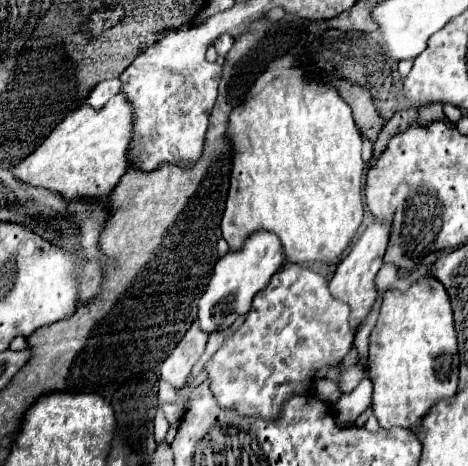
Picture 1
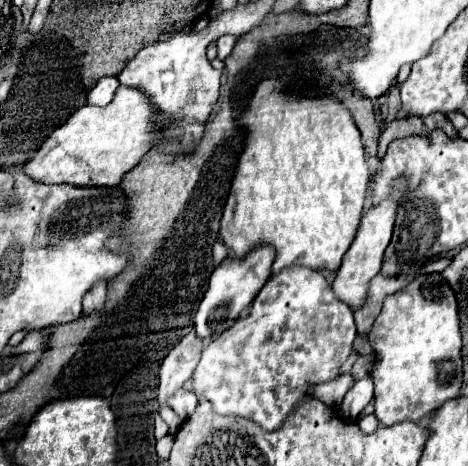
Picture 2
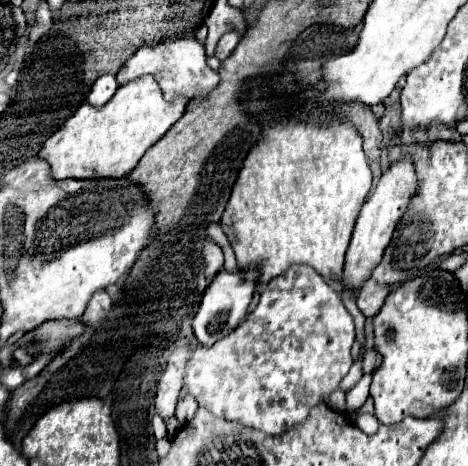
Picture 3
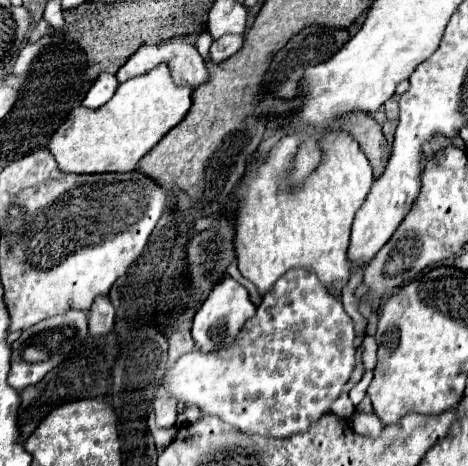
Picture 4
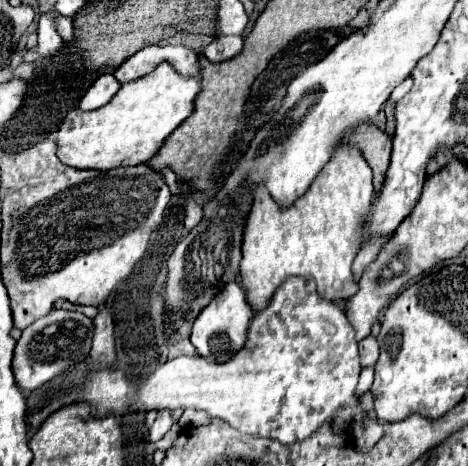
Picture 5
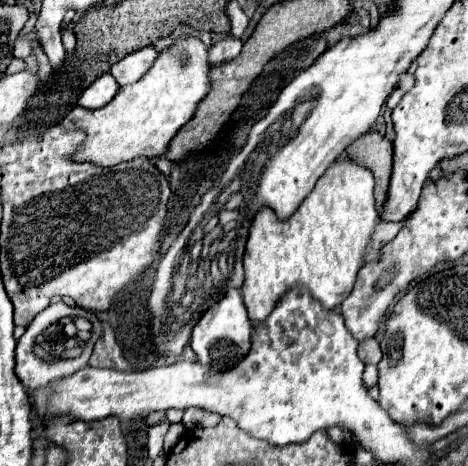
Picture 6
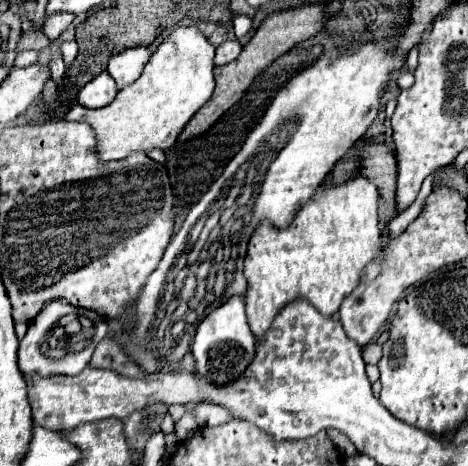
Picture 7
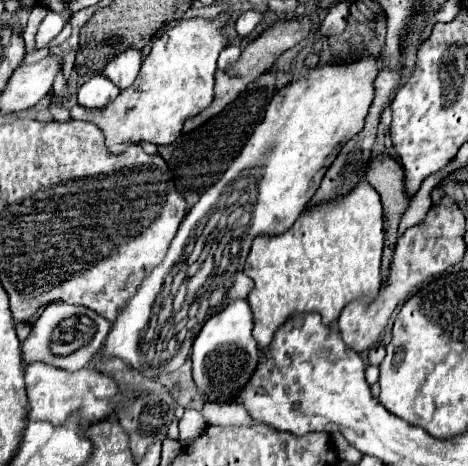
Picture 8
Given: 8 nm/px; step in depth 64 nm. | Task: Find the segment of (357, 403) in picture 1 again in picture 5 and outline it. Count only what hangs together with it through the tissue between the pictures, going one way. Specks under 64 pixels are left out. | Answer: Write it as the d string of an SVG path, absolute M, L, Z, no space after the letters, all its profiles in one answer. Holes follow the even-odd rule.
M362 368L362 374L360 374L360 380L358 380L358 390L356 390L356 394L362 396L362 394L372 386L372 380L374 380L374 368Z

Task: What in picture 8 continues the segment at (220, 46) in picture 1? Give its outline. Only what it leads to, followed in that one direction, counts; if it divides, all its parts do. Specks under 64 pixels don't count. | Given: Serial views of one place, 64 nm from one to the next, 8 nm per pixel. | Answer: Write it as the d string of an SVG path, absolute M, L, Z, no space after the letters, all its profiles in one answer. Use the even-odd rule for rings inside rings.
M228 44L228 46L220 52L220 56L218 56L218 68L220 68L220 70L226 70L228 66L232 66L232 64L240 58L240 54L242 54L242 50L240 50L238 46Z

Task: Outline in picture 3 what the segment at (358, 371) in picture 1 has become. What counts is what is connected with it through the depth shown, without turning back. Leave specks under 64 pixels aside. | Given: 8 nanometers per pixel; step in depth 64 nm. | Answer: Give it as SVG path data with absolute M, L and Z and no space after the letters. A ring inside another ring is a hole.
M376 350L364 352L364 356L362 356L362 372L364 372L364 374L374 372L378 364L380 364L380 354L378 354Z

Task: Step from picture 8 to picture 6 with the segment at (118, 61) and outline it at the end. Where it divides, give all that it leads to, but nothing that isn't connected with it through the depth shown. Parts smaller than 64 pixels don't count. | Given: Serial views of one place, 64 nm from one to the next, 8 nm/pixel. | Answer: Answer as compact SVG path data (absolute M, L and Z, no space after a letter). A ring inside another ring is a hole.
M146 46L138 52L132 52L128 54L126 58L122 58L118 64L112 66L110 74L116 78L116 82L120 86L126 86L126 84L132 84L132 82L138 82L154 64L154 60L158 58L158 50L154 46Z

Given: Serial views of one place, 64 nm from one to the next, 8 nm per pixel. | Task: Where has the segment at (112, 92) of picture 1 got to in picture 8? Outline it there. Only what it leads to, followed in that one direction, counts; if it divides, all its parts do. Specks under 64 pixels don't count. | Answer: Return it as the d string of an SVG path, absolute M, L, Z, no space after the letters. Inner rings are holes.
M96 74L78 90L78 104L84 108L104 108L116 100L118 92L104 74Z

